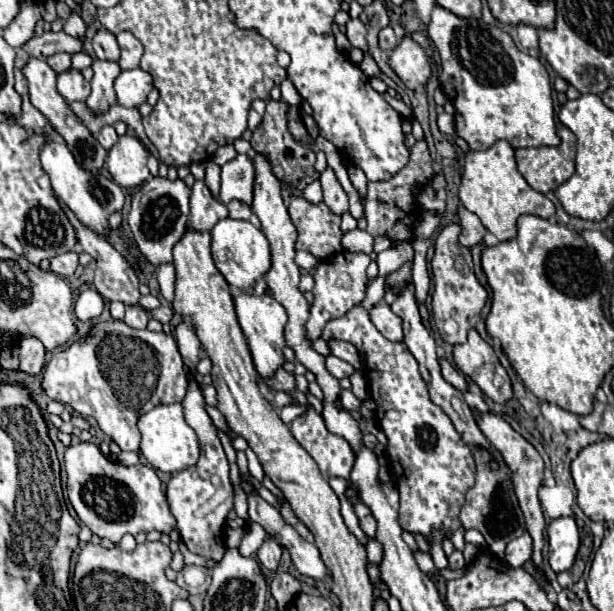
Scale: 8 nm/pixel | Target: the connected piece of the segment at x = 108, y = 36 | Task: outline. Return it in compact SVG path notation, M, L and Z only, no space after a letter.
M105 28L97 30L97 34L93 36L93 50L95 50L95 56L101 60L119 60L117 38Z

